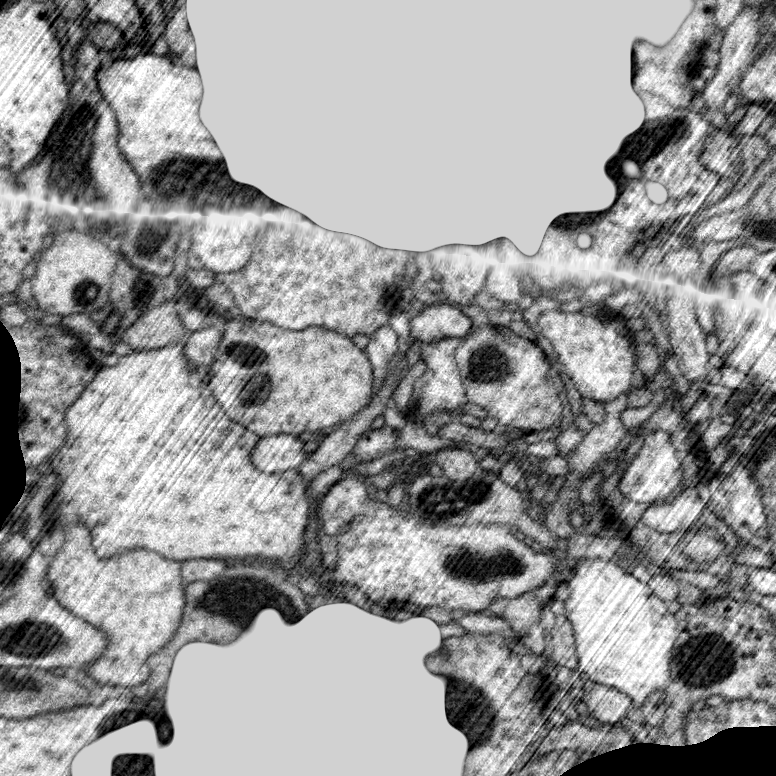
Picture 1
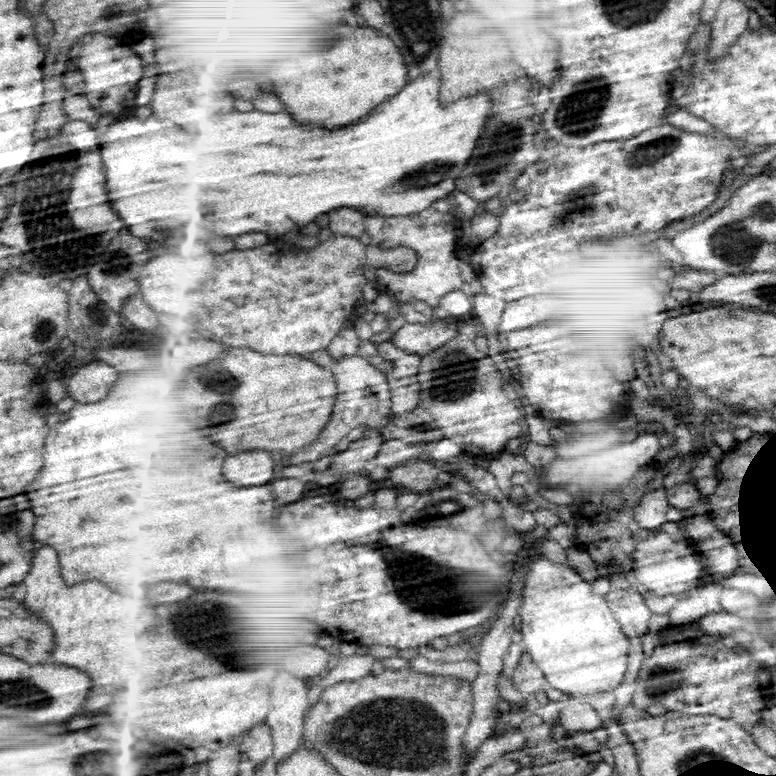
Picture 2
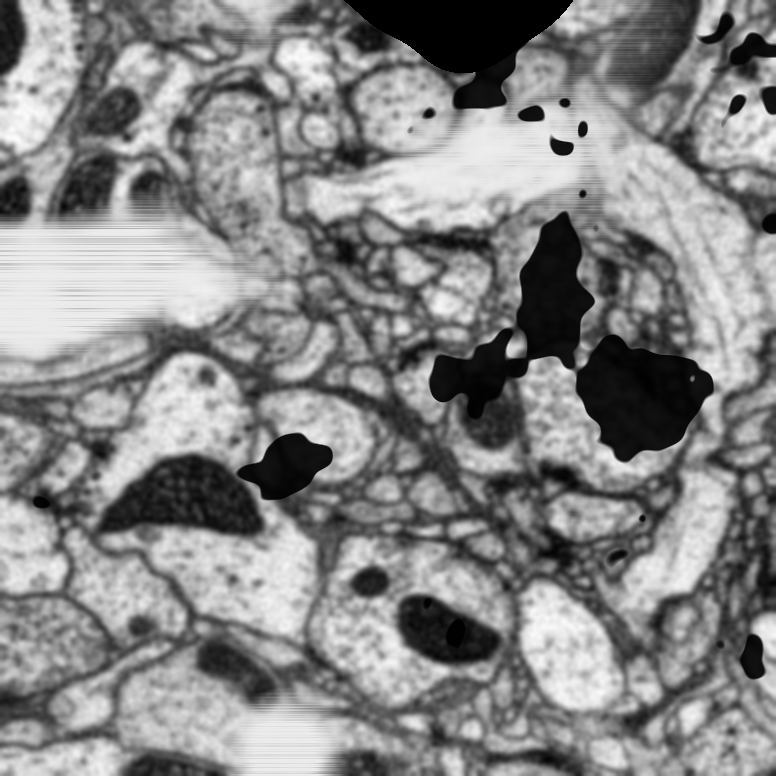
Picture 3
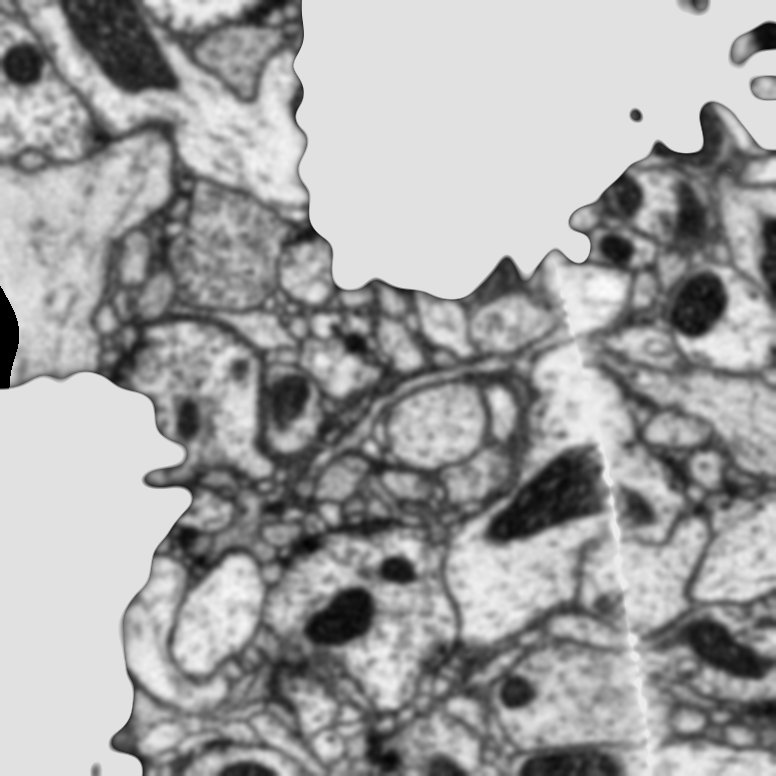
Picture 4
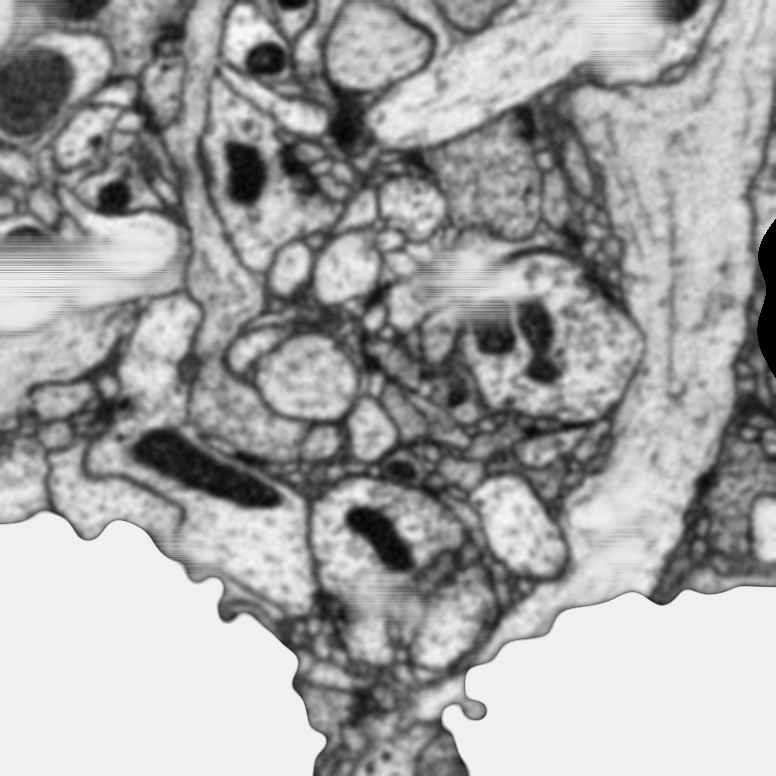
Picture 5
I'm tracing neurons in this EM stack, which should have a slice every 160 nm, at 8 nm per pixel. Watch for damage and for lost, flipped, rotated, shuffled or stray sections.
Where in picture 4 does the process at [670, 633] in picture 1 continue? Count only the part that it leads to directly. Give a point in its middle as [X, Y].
[217, 619]

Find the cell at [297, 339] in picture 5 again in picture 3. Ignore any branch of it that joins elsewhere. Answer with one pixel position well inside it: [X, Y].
[325, 436]

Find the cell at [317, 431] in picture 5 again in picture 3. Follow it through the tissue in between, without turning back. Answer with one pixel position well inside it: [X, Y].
[385, 489]

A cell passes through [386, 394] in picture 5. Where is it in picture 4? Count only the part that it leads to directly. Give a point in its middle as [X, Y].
[343, 477]

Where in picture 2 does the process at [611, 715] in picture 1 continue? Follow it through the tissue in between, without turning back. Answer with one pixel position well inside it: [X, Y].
[576, 718]

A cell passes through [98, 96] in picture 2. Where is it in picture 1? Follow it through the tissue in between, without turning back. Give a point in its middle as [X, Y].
[106, 5]

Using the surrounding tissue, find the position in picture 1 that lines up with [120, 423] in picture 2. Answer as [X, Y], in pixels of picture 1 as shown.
[162, 378]

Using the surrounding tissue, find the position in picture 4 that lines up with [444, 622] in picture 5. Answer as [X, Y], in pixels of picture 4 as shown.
[310, 677]

